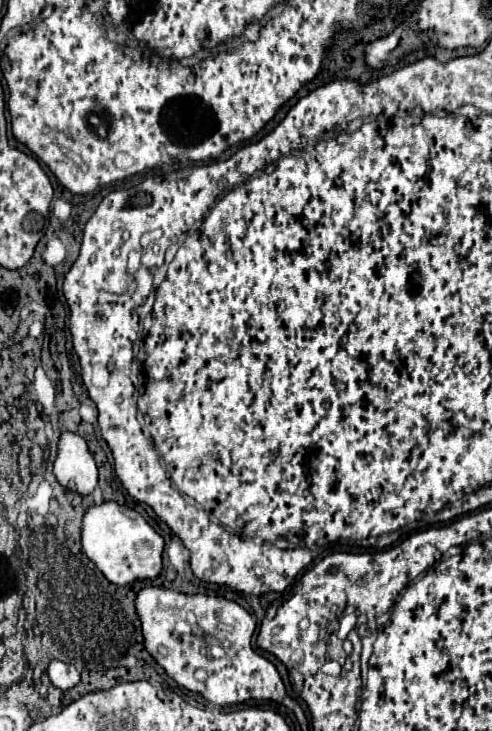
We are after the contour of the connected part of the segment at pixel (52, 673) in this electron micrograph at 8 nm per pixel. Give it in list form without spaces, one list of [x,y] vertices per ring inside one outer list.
[[[55,660],[49,664],[47,674],[49,674],[53,686],[59,690],[69,690],[69,688],[79,684],[79,672],[73,664],[65,664],[65,662]]]

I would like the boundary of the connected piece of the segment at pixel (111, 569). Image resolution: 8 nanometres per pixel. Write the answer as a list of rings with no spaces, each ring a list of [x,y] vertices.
[[[103,502],[87,510],[83,516],[81,544],[83,552],[95,562],[105,578],[117,586],[133,584],[137,580],[155,580],[163,570],[165,540],[139,512],[129,506],[119,506],[117,502]]]

